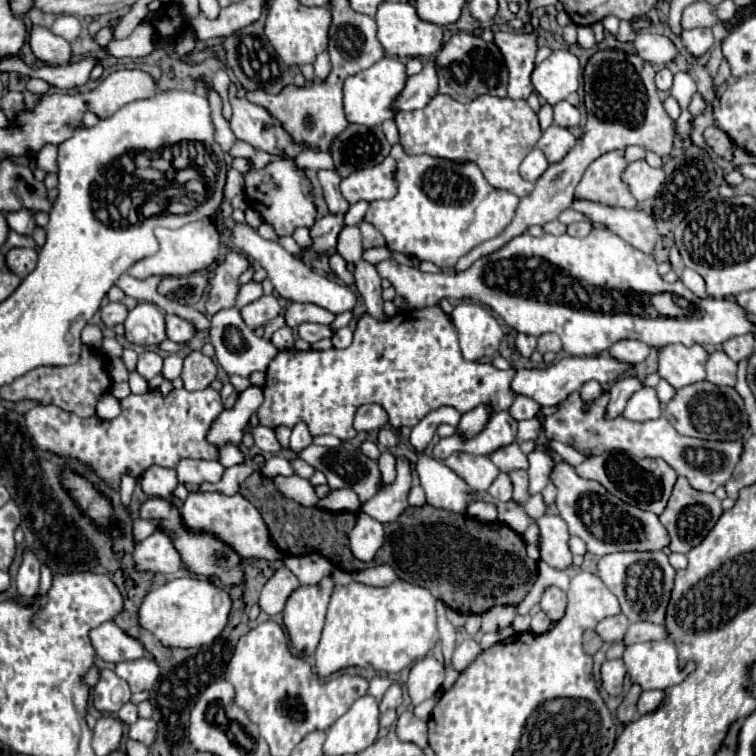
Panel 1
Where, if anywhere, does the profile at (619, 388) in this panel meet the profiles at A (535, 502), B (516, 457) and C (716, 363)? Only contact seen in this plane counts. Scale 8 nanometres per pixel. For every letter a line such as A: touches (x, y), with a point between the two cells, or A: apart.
A: apart
B: apart
C: apart

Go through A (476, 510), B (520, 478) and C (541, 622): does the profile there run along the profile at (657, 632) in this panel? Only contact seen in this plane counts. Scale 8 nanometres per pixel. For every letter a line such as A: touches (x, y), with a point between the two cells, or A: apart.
A: apart
B: apart
C: apart

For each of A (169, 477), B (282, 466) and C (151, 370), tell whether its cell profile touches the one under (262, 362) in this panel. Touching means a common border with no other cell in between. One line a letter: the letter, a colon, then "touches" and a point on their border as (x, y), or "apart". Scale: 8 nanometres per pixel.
A: apart
B: apart
C: apart

